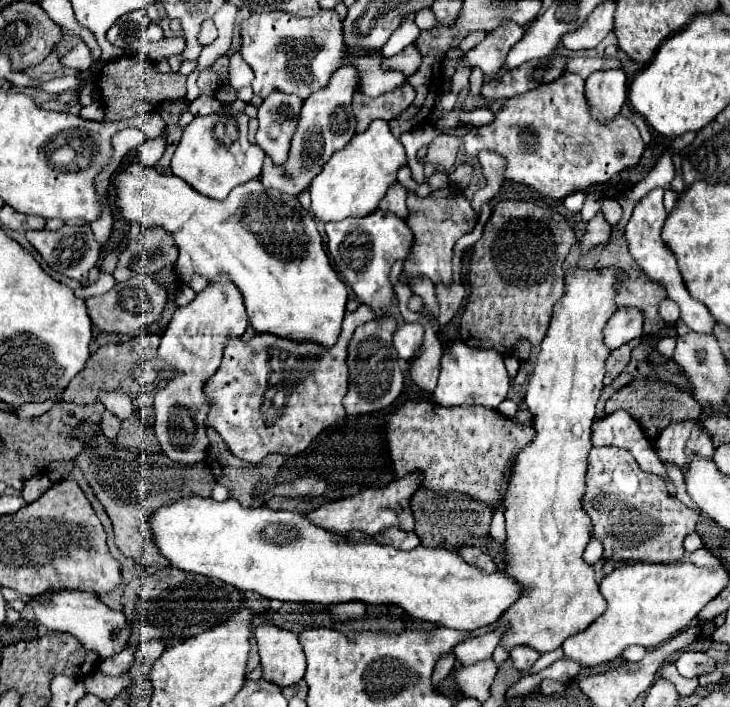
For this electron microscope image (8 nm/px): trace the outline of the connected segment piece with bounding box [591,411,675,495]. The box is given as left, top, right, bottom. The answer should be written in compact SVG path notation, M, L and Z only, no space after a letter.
M615 411L595 419L591 429L591 443L595 447L601 447L601 445L625 447L627 451L631 451L631 455L635 457L635 461L643 471L661 475L667 481L671 495L675 495L675 487L671 485L663 463L653 453L653 447L645 439L641 425L627 411Z

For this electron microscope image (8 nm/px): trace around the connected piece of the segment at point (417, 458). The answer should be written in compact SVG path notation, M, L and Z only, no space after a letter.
M425 399L405 401L389 413L385 421L385 441L395 479L419 473L419 489L431 489L433 493L459 491L493 509L507 497L511 459L517 457L531 439L535 439L531 425L507 419L499 411L481 405L443 407Z

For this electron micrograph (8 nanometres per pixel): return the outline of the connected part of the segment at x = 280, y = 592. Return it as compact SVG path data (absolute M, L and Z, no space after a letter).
M189 495L179 501L159 507L151 519L151 535L159 553L169 559L175 569L201 573L221 579L241 591L255 591L265 599L279 601L309 601L321 605L337 605L345 601L363 603L395 603L411 617L441 623L451 629L477 629L489 625L519 597L519 585L501 573L485 575L473 565L467 565L455 551L429 549L425 545L413 551L399 551L391 545L349 543L335 533L311 525L303 515L289 511L273 511L269 507L243 507L237 499L215 501L211 497Z

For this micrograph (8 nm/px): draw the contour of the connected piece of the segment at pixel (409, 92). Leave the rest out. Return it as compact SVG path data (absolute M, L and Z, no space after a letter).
M405 81L401 87L397 87L389 93L383 93L375 99L357 91L355 97L353 97L353 113L355 113L355 119L357 119L355 131L363 133L373 119L389 121L397 113L405 111L413 103L413 99L415 99L415 89L409 81Z

